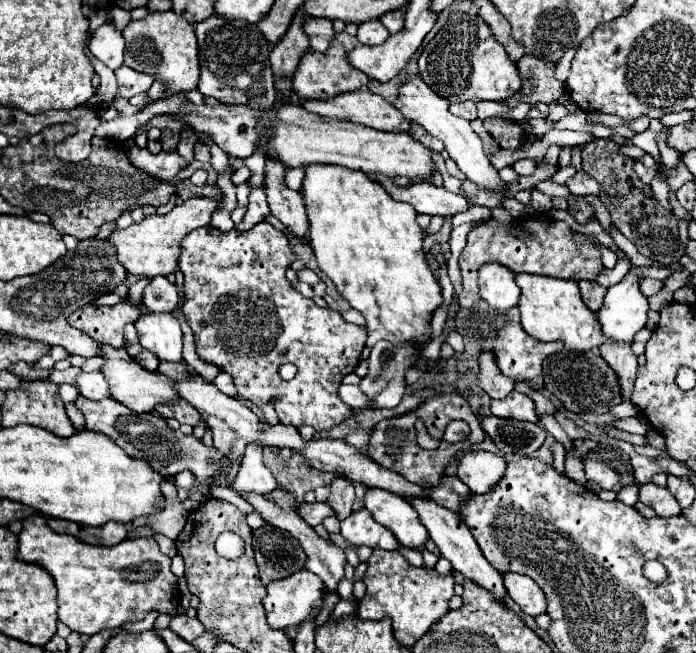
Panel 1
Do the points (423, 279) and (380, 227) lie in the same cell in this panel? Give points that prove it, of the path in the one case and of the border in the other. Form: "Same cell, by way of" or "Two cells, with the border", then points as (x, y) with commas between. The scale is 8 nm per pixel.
Same cell, by way of (403, 253)

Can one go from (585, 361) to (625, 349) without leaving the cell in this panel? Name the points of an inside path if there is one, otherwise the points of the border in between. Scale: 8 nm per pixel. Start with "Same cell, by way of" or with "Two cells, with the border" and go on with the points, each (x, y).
Two cells, with the border (598, 350), (602, 359), (605, 360), (617, 375), (618, 387), (624, 401)

